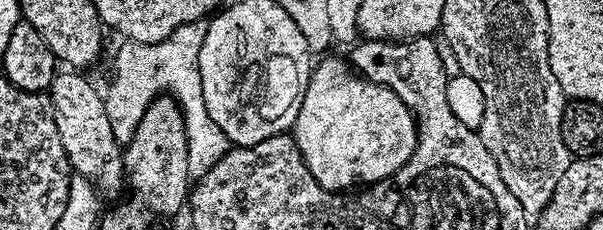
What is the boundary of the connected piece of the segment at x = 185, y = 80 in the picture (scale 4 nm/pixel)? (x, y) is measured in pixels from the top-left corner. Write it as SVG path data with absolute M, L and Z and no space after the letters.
M196 20L187 26L179 26L163 42L154 44L122 43L117 57L113 60L113 81L109 89L104 89L107 119L111 122L111 130L118 144L124 146L135 134L143 114L149 103L157 99L159 94L168 94L177 101L185 119L187 134L187 166L189 175L200 178L223 158L230 150L227 134L211 122L211 114L207 114L207 102L203 102L203 82L199 78L199 46L203 46L206 25Z

